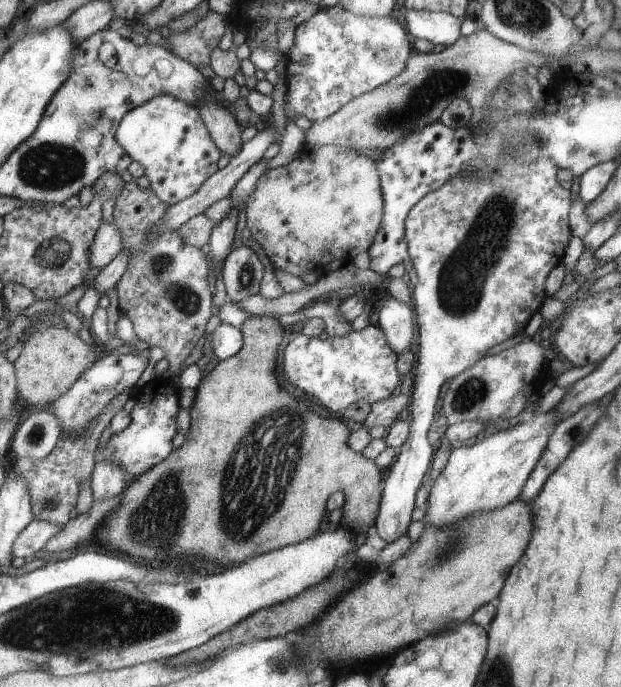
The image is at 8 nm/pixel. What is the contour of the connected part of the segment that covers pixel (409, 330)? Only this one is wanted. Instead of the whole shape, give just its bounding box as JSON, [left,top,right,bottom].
[378,291,414,354]

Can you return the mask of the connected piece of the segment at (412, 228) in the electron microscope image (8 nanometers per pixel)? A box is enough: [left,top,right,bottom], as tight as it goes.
[373,154,570,542]

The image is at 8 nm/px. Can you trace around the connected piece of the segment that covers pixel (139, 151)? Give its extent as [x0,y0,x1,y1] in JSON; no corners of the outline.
[117,95,221,204]

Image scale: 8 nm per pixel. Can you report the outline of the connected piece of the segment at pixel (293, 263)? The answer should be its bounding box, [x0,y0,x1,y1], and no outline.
[245,145,384,277]

